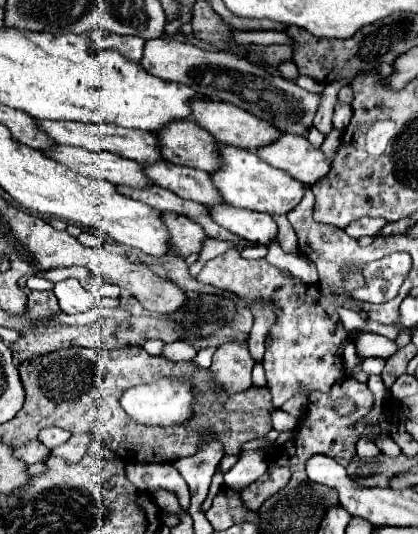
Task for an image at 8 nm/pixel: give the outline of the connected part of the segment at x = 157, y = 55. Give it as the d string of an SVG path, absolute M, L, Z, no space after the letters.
M178 38L148 40L144 46L140 64L148 74L152 74L160 80L180 82L180 84L192 86L200 96L230 102L238 108L248 110L250 114L254 114L258 118L272 122L282 132L304 134L308 130L308 126L312 124L314 112L320 102L320 96L308 94L298 84L284 80L280 76L272 76L272 74L268 74L266 68L254 66L252 62L238 58L236 54L202 50L194 44L188 44Z

